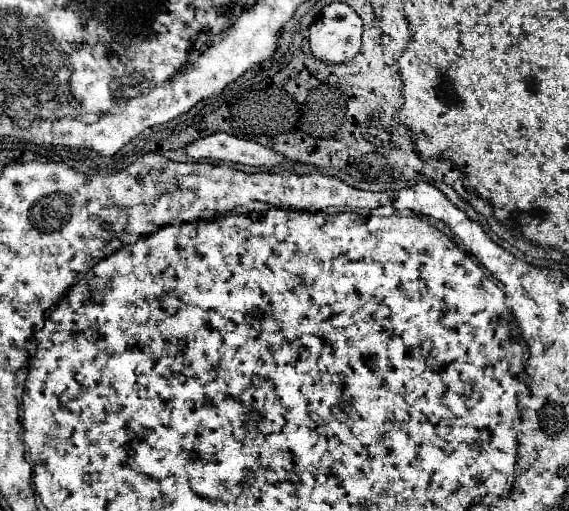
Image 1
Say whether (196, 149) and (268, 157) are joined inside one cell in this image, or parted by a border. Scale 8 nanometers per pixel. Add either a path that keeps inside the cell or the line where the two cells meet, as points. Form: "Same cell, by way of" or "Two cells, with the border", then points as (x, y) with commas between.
Same cell, by way of (255, 152)

